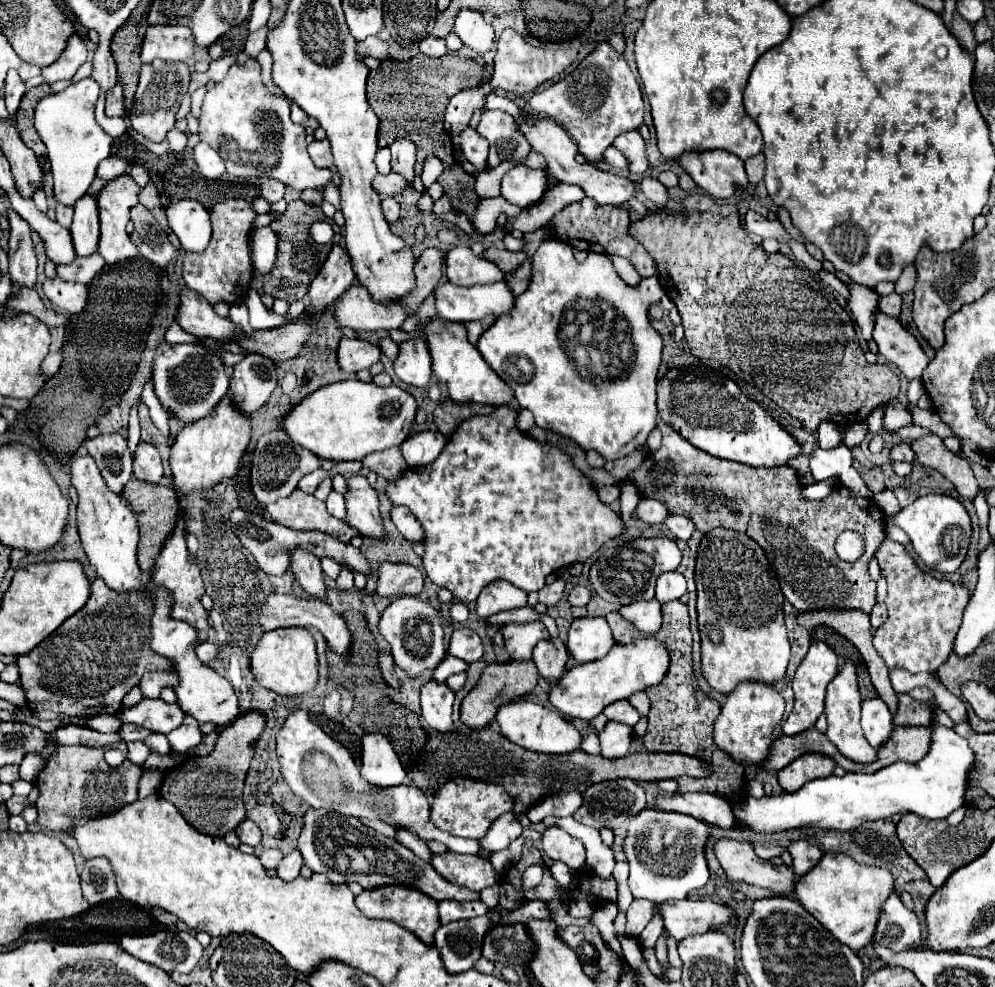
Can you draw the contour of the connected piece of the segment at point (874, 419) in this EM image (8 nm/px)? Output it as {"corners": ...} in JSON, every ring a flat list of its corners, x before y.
{"corners":[[890,404,874,410,874,412,866,418,866,424,868,424,868,428,870,428,870,434,876,434,876,432,882,430,882,426,884,426,884,414,886,414,886,408,888,408,888,406,890,406]]}

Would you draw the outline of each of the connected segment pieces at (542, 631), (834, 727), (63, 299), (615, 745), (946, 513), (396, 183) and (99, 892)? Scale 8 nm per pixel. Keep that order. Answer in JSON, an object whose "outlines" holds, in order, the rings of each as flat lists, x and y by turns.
{"outlines":[[[542,622,504,624,500,632,504,636,504,646,512,660,530,660,536,642,548,638,548,630,544,628]],[[844,658,844,664,836,678,828,684,826,692,826,718,828,718,828,730,826,736,828,740,840,750,842,756,854,760,854,762,874,762,876,760,876,750,866,742,862,728,860,728,860,692,858,692,858,678,856,678,856,666,850,658]],[[60,278,44,282,44,294,66,314,80,314,88,300,88,290,80,282,64,282]],[[608,722,602,732,598,732,604,758,622,758,630,754,630,744,634,742,634,728,618,722]],[[926,494,916,498,910,506,902,508,900,514,885,517,886,526,900,526,912,540,916,554,926,566,932,566,944,574,956,572,966,558,972,540,972,520,960,500,946,494]],[[390,172,388,176,378,174,374,178,374,188,376,188,376,192,386,194,386,196,400,196,408,186,406,186,404,178,398,178,398,174]],[[106,858,88,860,80,874,80,880,82,880,84,898,88,900,88,904,100,904,106,900,114,900,118,896,112,868]]]}

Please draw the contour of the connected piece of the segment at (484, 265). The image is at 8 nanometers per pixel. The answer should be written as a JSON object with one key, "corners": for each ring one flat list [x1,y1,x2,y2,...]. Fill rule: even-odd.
{"corners":[[456,246,446,256,446,276,458,286,490,284,504,278,504,272,490,260,476,256,468,246]]}

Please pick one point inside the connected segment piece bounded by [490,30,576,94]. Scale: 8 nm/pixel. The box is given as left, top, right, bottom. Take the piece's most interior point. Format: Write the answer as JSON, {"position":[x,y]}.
{"position":[519,67]}

